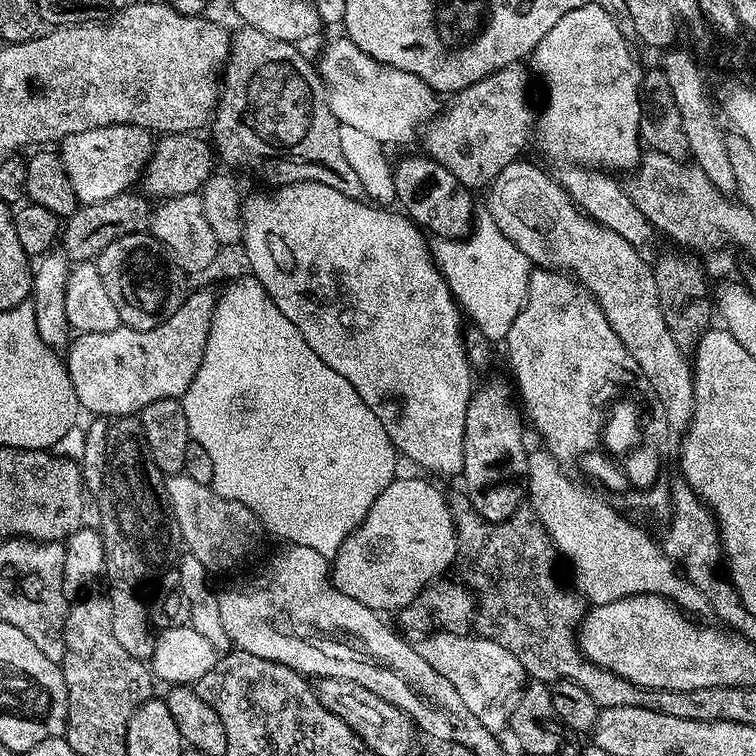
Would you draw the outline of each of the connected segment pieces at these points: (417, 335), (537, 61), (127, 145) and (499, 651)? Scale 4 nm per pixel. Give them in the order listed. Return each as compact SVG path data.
M294 182L293 184L279 185L275 190L264 190L268 192L256 192L253 196L245 195L242 200L240 213L242 214L242 222L244 223L244 235L242 237L242 249L244 248L244 256L248 259L251 275L264 287L266 294L270 294L270 298L274 302L274 306L278 306L278 310L282 310L282 314L286 314L286 318L290 318L290 322L294 322L294 326L298 326L298 334L302 334L302 338L306 338L306 342L310 346L310 350L314 350L314 354L318 354L318 358L322 358L322 362L326 362L326 366L330 366L330 370L338 370L338 374L342 374L342 378L346 378L346 382L350 382L350 386L354 386L354 390L358 390L358 398L362 398L362 402L366 402L366 406L370 406L370 410L374 410L374 414L378 414L378 422L382 422L382 426L386 430L386 434L390 438L392 445L396 447L397 453L401 457L404 456L408 460L413 460L420 468L425 468L433 477L436 476L456 476L459 477L464 470L464 427L466 426L466 410L470 406L470 398L474 391L474 383L472 384L472 375L474 369L468 362L468 349L466 347L466 336L462 331L460 333L460 320L462 321L462 309L457 304L452 291L448 288L448 283L444 280L444 275L440 272L440 267L436 265L436 261L432 258L432 250L429 241L424 241L425 233L421 231L417 225L413 224L403 211L387 212L384 208L375 208L372 204L364 204L363 199L355 200L346 194L342 194L338 190L334 190L334 186L322 186L322 182Z
M589 2L586 6L578 6L578 10L570 10L558 18L557 24L546 33L546 38L538 42L538 46L532 51L530 57L530 68L533 73L536 72L544 79L544 109L539 109L536 121L534 123L534 140L540 143L540 148L552 160L564 160L568 166L583 166L593 170L607 170L612 174L631 173L636 165L640 163L642 155L642 143L640 138L640 89L642 79L642 69L636 61L636 56L632 53L629 37L622 34L622 30L616 25L616 20L602 10L595 2Z
M115 124L66 137L58 144L58 155L70 178L70 186L74 186L77 201L93 204L129 191L135 185L132 183L141 179L153 147L154 136L148 129L133 124Z
M434 632L419 641L418 649L421 656L454 685L470 714L474 714L486 730L500 734L509 727L511 715L526 685L526 673L520 659L506 650L506 646L498 646L498 642L479 634L459 636Z

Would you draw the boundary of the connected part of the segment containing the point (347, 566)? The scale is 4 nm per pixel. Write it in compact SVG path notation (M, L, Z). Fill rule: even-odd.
M431 479L428 480L392 480L390 486L386 486L378 498L374 498L374 506L370 506L364 521L344 539L331 561L333 586L376 613L395 613L405 608L414 602L416 595L427 584L443 577L447 573L444 571L453 567L456 558L456 523L452 520L450 500L431 484Z

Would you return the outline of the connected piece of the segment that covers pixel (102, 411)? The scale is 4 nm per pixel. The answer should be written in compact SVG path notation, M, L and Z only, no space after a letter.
M189 291L184 305L154 330L121 326L105 332L79 333L67 345L66 367L81 409L93 412L96 418L132 418L150 402L184 397L202 364L217 299L215 291Z

